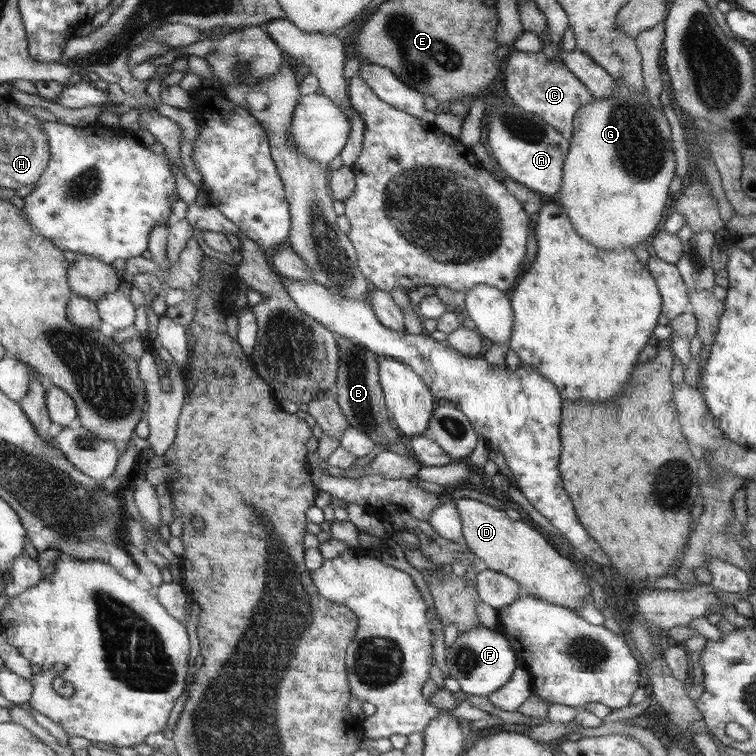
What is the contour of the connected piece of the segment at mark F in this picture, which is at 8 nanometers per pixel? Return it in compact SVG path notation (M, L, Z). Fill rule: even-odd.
M483 626L458 634L454 643L447 646L445 657L449 677L459 682L462 691L474 696L488 696L500 689L510 681L514 670L520 665L508 638L497 628Z

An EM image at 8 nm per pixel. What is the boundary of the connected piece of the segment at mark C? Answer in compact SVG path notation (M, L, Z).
M513 48L506 58L504 78L506 94L517 108L538 116L545 124L562 132L569 141L572 140L576 116L594 100L588 88L558 57L546 58L542 51L526 54Z

